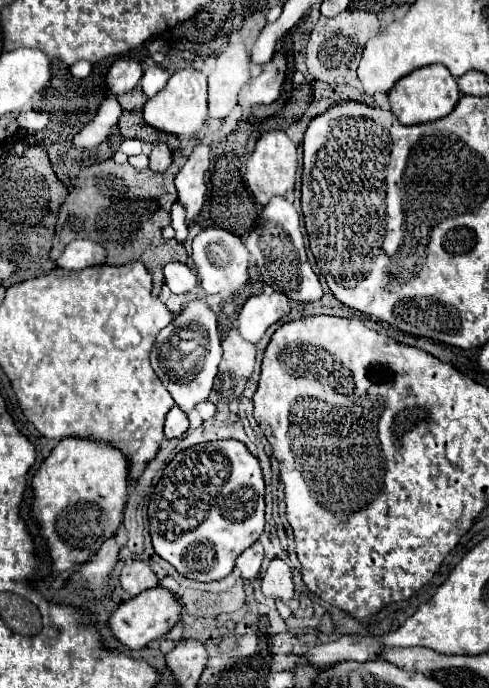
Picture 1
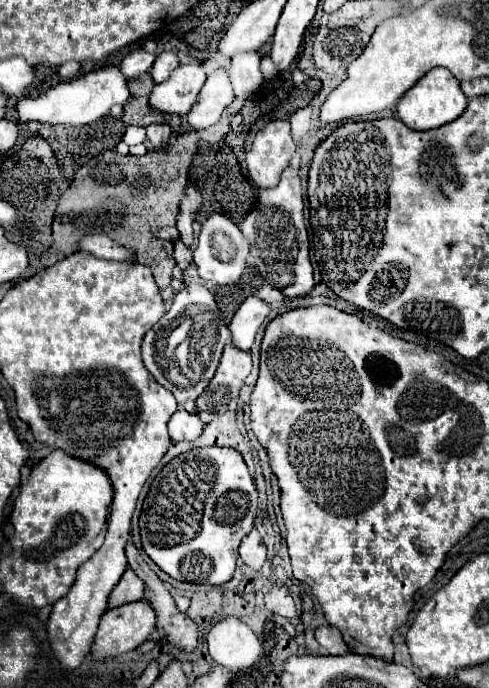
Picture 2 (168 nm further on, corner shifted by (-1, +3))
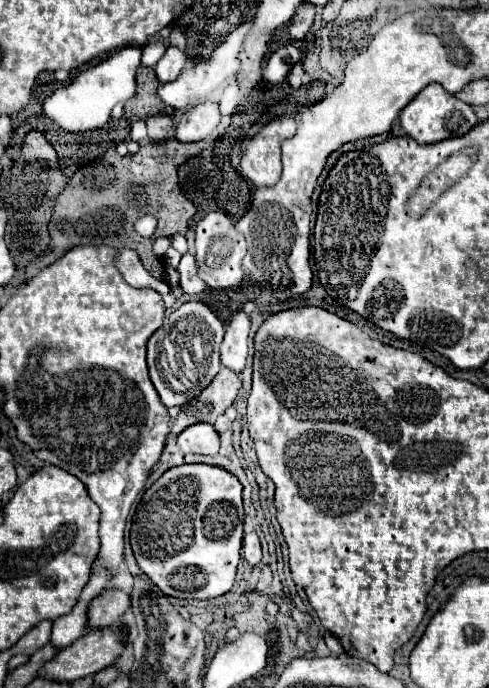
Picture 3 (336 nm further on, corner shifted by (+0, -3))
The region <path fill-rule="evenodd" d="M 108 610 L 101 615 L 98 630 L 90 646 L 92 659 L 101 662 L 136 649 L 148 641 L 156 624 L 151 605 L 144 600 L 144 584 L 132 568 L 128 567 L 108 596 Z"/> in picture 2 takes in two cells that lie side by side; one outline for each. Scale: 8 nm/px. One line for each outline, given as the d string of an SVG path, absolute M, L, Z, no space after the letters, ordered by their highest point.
M128 567L119 582L111 589L107 608L117 608L144 599L144 584L132 568Z
M146 600L131 602L117 608L108 609L101 615L98 630L90 646L92 659L101 662L115 658L136 649L148 641L156 624L156 615Z

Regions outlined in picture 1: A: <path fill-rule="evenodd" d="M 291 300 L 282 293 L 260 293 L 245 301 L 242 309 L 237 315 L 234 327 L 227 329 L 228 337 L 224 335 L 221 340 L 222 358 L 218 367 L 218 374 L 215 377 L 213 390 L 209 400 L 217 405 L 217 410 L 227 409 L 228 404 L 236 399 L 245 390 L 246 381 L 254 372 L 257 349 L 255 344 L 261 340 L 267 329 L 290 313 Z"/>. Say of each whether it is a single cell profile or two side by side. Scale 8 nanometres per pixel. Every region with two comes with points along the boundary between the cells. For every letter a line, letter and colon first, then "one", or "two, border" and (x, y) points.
A: two, border (234, 326), (244, 338), (254, 344)

